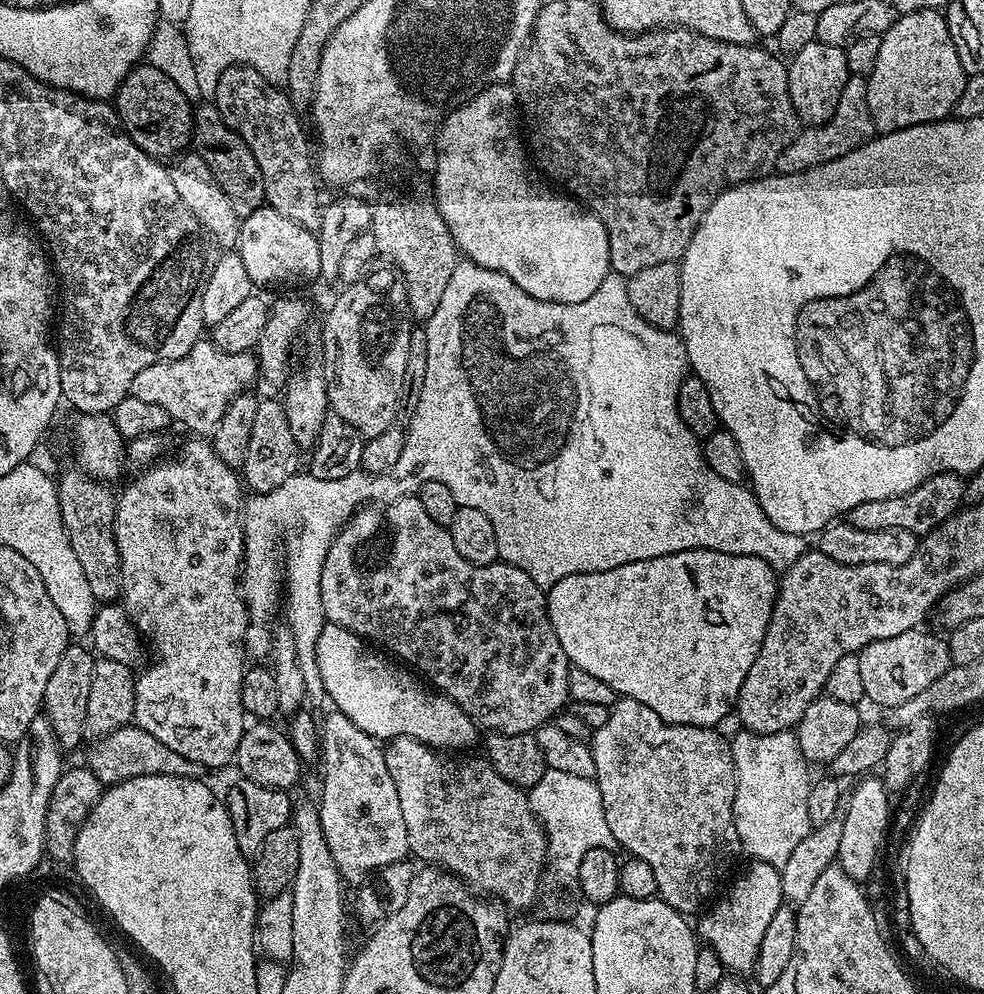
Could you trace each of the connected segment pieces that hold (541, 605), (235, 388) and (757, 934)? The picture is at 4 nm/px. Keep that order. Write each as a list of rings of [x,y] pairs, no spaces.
[[[417,495],[398,498],[392,504],[364,506],[357,510],[336,535],[330,550],[326,550],[326,562],[322,562],[320,581],[322,582],[322,610],[327,623],[342,626],[360,639],[369,641],[381,649],[389,648],[393,652],[391,655],[405,665],[416,664],[415,671],[437,692],[444,693],[455,704],[462,706],[462,710],[466,710],[468,717],[476,721],[481,729],[488,728],[487,730],[502,734],[535,733],[536,729],[549,723],[569,703],[570,665],[566,658],[566,650],[562,650],[562,642],[558,642],[558,634],[554,634],[554,626],[548,617],[545,589],[536,585],[529,576],[522,574],[522,570],[518,570],[512,564],[497,562],[477,566],[466,562],[466,558],[462,558],[458,550],[454,550],[454,542],[450,538],[447,527],[438,525],[426,514],[426,509]]]
[[[201,338],[185,357],[160,361],[141,370],[134,378],[131,395],[162,406],[173,422],[185,424],[192,431],[189,433],[211,434],[230,401],[251,389],[255,380],[258,380],[258,361],[252,352],[224,352],[211,339]]]
[[[751,861],[749,867],[729,883],[730,888],[707,909],[708,914],[697,923],[696,932],[699,939],[707,947],[713,948],[722,960],[722,966],[729,973],[744,974],[740,972],[751,973],[756,966],[758,958],[758,946],[762,946],[762,937],[767,929],[768,923],[774,918],[774,914],[783,907],[784,899],[782,894],[782,884],[779,869],[770,863],[760,861]]]

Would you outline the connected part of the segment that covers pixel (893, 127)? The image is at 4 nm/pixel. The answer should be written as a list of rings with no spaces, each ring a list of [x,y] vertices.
[[[918,10],[897,15],[890,30],[880,37],[878,62],[874,62],[874,70],[866,79],[866,102],[877,133],[897,132],[951,117],[966,77],[943,11]]]

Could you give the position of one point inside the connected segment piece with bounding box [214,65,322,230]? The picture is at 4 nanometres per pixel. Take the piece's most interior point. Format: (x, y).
(261, 113)

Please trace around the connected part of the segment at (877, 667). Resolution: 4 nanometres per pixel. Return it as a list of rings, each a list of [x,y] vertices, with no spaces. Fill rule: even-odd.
[[[913,630],[906,634],[894,634],[894,638],[882,638],[878,642],[870,642],[870,646],[866,646],[858,653],[864,695],[869,701],[872,699],[874,703],[881,704],[881,709],[893,708],[914,698],[914,694],[922,694],[922,690],[930,686],[930,682],[938,682],[938,678],[942,678],[942,674],[946,674],[946,670],[953,667],[947,639],[943,635],[935,636],[932,632],[924,631]]]

